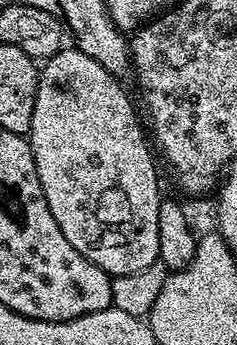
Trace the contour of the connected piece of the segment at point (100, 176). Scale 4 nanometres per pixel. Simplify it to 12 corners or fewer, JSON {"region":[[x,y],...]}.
{"region":[[40,66],[26,135],[62,236],[113,276],[160,257],[160,182],[121,79]]}

